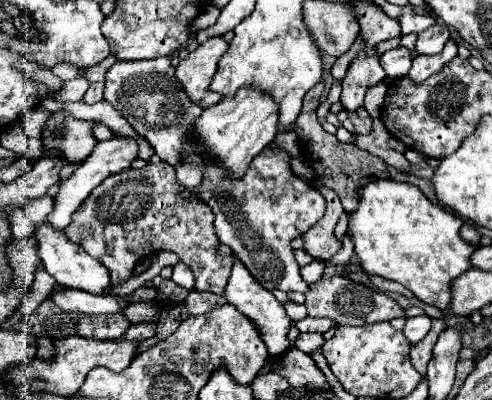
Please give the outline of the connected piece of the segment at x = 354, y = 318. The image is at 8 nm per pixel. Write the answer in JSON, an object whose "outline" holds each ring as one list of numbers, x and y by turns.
{"outline":[[331,276,331,278,321,278,313,284,309,284,307,290,307,300,305,300,305,308,309,316,327,316,331,320,335,320,339,326,363,326,363,324,371,324,371,322,383,322,383,320,391,320,397,316,403,316,401,306,387,294,367,288,363,284,353,282,351,278,345,276]]}

